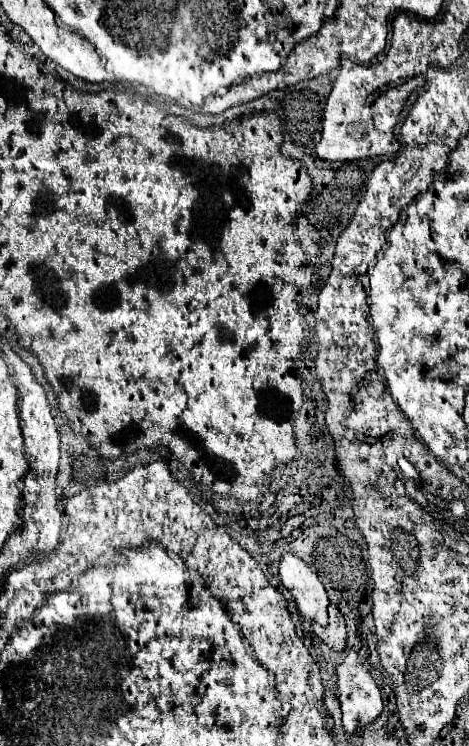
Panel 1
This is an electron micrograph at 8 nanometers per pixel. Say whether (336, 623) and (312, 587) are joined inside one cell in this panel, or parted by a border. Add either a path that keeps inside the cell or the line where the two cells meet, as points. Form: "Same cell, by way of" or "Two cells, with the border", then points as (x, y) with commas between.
Two cells, with the border (312, 621), (316, 620), (318, 623), (320, 623), (320, 625), (323, 625), (324, 627), (328, 625), (329, 617), (327, 610), (329, 607), (329, 602)

